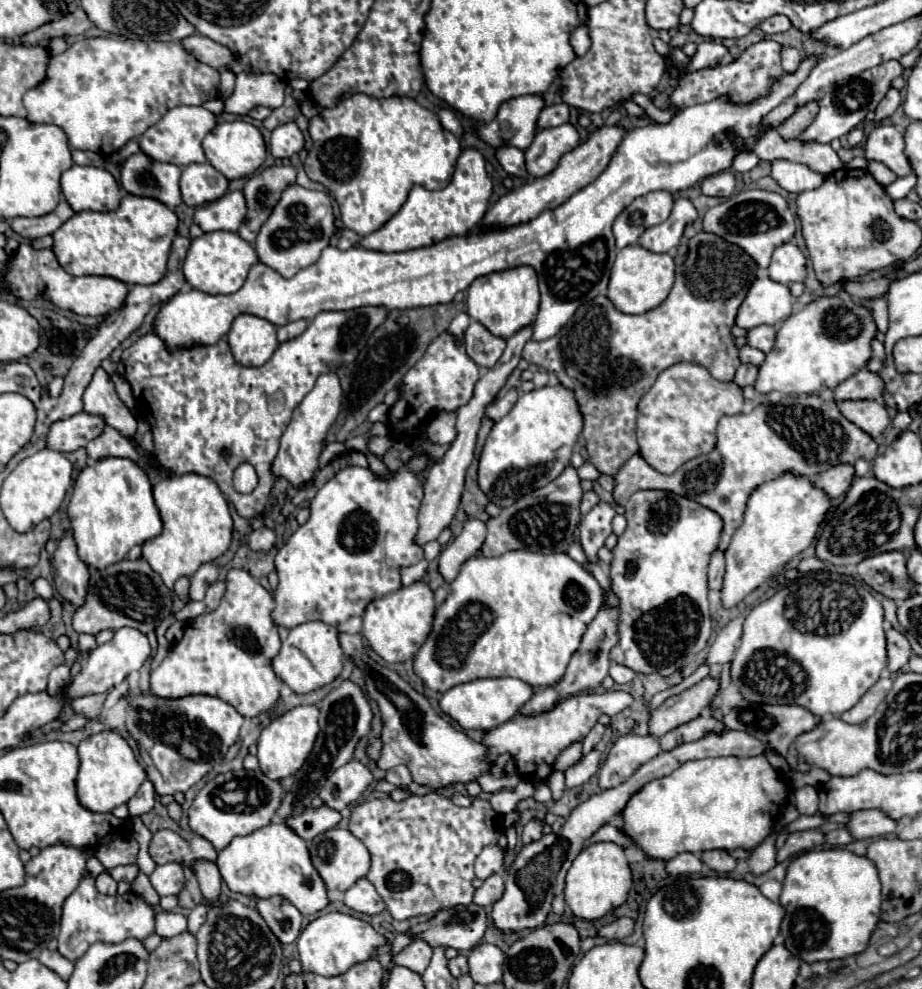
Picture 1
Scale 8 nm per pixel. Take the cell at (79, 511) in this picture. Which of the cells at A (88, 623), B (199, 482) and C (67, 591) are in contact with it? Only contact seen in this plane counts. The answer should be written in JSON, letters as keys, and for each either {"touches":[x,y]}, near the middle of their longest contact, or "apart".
{"A":{"touches":[109,565]},"B":{"touches":[159,514]},"C":{"touches":[77,551]}}

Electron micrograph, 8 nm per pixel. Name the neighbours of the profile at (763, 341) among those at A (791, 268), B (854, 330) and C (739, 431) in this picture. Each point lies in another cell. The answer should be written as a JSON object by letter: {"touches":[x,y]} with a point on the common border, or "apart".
{"A":"apart","B":{"touches":[774,341]},"C":"apart"}

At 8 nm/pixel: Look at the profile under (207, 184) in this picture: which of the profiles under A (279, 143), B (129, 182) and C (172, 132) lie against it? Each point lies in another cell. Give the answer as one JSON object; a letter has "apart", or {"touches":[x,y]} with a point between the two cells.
{"A":"apart","B":{"touches":[179,185]},"C":{"touches":[193,162]}}

